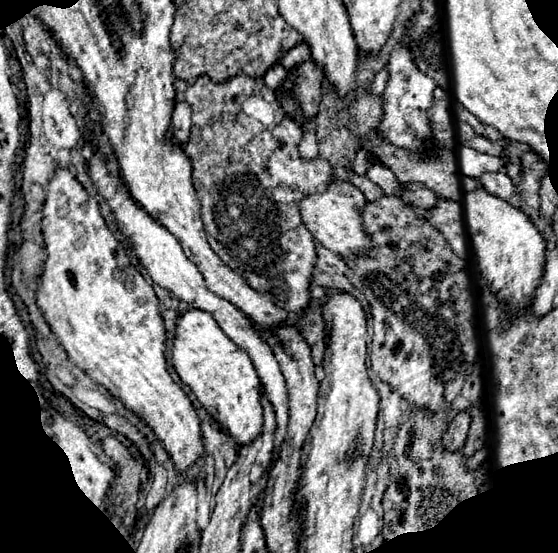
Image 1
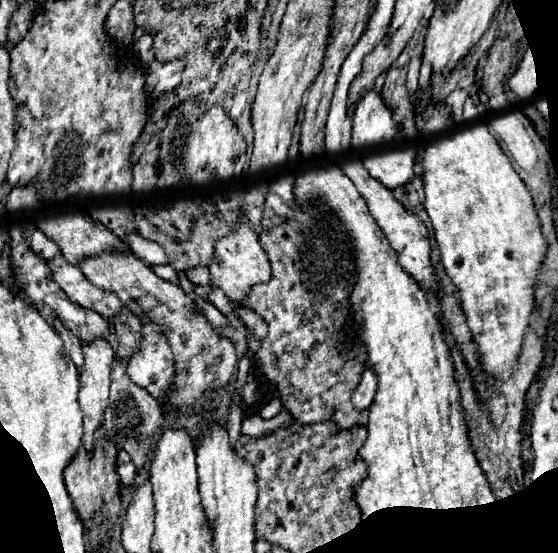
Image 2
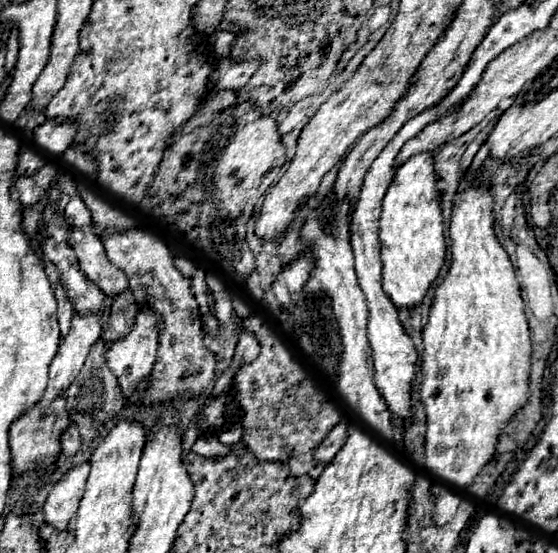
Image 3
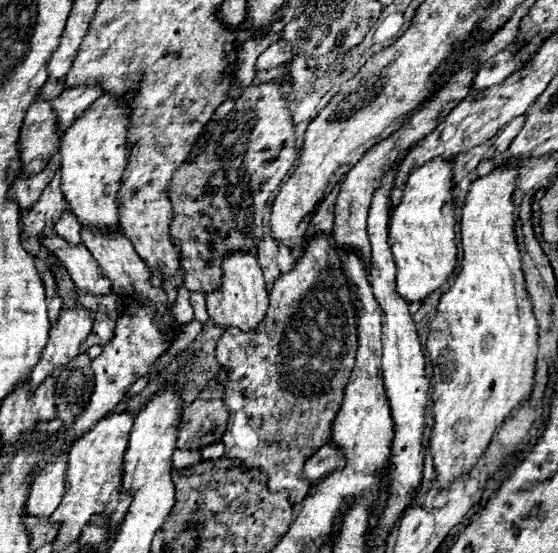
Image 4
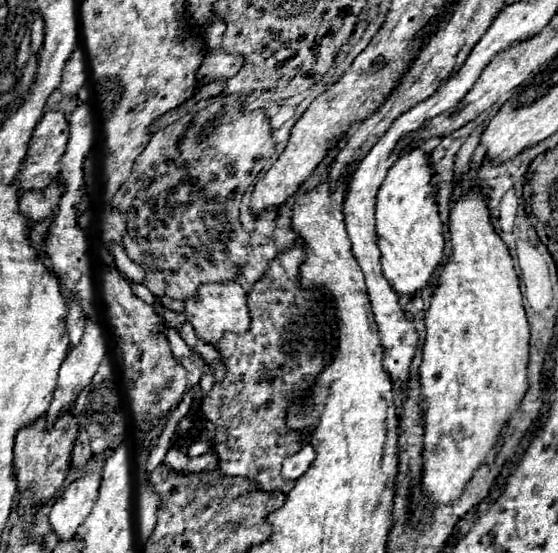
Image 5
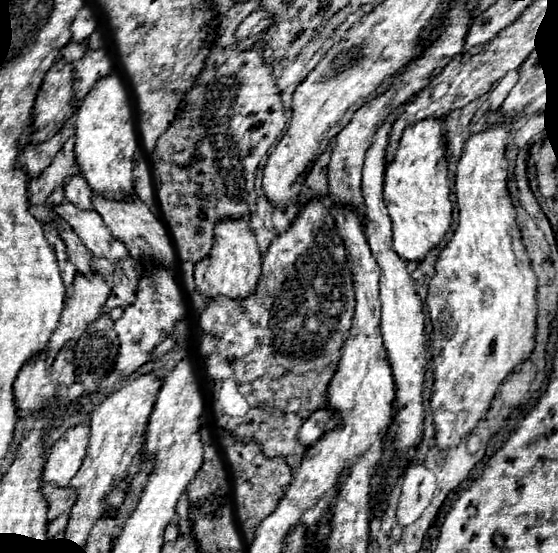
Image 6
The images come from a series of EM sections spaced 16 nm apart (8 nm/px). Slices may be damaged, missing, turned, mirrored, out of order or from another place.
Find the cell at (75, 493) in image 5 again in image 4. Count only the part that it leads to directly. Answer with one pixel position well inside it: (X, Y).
(47, 492)

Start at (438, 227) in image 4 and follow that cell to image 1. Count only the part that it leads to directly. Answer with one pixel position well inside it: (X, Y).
(218, 373)

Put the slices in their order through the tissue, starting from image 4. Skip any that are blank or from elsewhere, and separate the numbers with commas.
4, 6, 1, 3, 2, 5

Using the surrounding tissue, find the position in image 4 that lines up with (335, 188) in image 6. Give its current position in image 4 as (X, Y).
(340, 227)

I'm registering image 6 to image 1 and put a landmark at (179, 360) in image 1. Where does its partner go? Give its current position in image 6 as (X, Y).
(441, 224)

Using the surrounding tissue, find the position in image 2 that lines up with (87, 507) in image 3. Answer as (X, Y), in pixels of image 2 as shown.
(163, 524)

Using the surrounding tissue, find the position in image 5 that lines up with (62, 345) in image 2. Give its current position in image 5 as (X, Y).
(67, 316)

